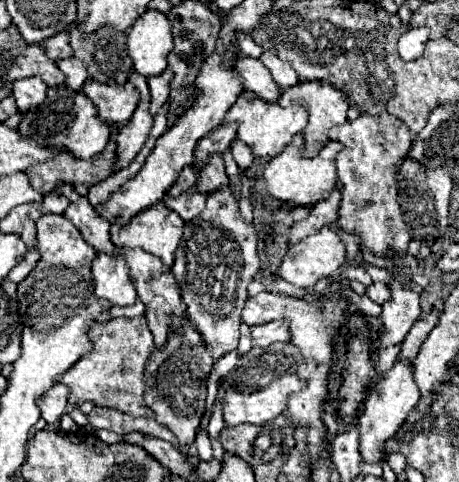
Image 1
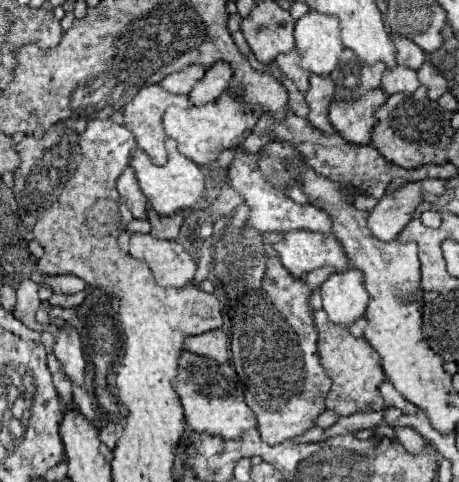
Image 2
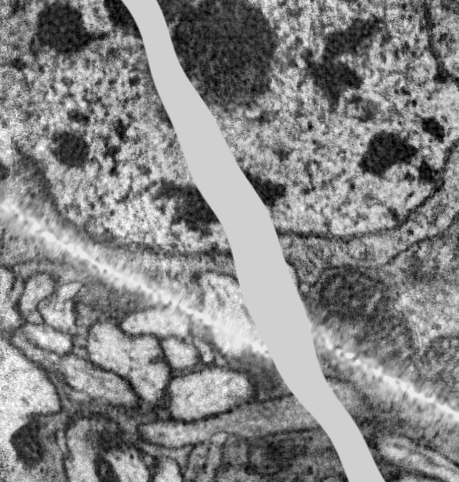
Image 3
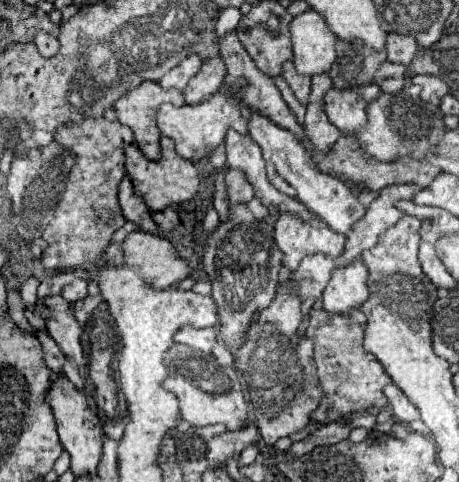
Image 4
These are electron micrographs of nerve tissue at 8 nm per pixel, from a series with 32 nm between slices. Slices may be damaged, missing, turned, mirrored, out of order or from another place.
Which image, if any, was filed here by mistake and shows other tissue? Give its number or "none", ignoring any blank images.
3

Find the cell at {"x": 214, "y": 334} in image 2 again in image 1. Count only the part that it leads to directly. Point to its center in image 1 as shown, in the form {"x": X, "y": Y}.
{"x": 277, "y": 331}

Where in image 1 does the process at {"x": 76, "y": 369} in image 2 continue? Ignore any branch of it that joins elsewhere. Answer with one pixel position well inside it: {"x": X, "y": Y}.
{"x": 398, "y": 313}

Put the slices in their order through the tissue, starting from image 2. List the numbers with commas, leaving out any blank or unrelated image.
2, 4, 1

